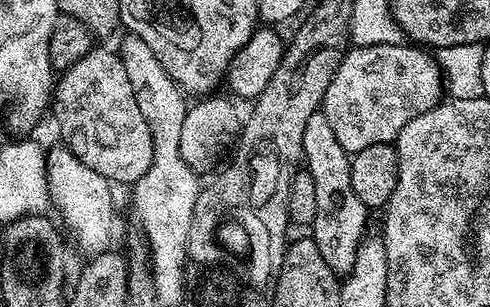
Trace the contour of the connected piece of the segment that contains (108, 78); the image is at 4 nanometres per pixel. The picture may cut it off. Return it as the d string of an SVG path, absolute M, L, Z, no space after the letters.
M92 49L85 53L85 57L81 57L81 61L77 61L77 65L62 72L53 87L53 111L54 107L55 123L63 138L60 140L81 162L107 179L111 185L134 185L149 169L153 161L153 139L149 137L149 125L145 125L145 117L137 106L137 97L133 97L133 85L129 85L125 65L114 50Z

